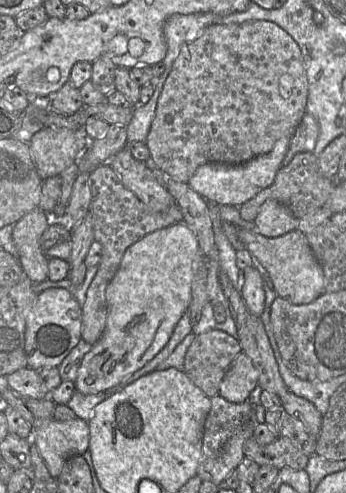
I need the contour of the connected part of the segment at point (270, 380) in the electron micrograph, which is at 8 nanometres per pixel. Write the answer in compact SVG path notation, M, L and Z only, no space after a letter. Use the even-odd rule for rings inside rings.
M250 315L244 325L237 329L237 340L258 371L258 384L280 398L290 391L286 386L276 362L273 350L261 318Z

